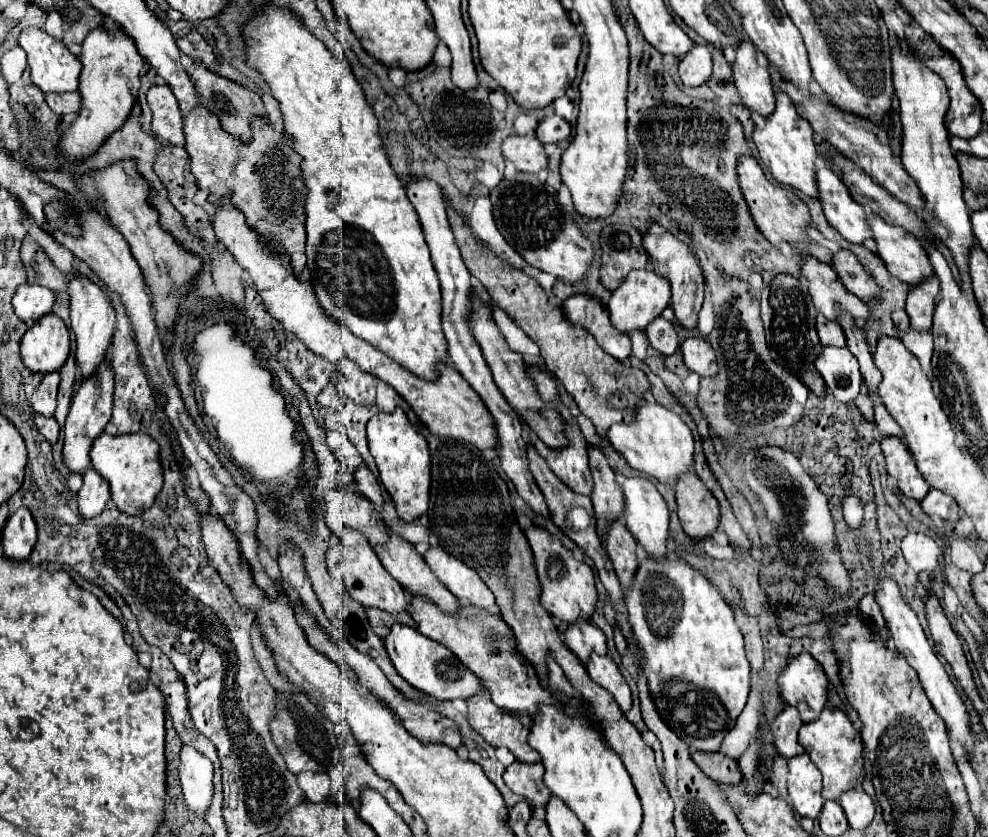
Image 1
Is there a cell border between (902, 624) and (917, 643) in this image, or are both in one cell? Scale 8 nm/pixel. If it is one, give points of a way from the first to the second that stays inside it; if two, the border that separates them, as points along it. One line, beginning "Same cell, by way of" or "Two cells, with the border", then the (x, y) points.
Same cell, by way of (916, 643)

